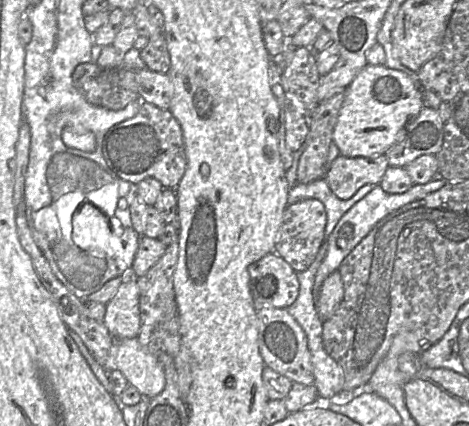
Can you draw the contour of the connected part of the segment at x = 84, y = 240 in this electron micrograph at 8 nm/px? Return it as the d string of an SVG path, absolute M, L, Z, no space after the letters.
M89 202L81 205L73 214L72 226L74 242L84 249L94 249L94 243L118 242L107 216Z

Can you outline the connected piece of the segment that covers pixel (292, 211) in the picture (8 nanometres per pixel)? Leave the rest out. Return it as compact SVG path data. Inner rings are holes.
M305 199L288 205L276 237L274 252L282 257L295 272L306 270L315 260L324 242L326 221L325 207L317 199Z

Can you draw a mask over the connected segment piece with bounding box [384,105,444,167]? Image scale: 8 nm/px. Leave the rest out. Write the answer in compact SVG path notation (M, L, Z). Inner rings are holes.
M423 105L419 114L407 127L405 137L384 154L389 167L405 167L422 155L436 155L444 139L443 123L439 113Z

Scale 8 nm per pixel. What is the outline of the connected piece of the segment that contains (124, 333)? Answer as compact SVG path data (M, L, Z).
M133 275L124 277L115 296L106 304L104 324L114 339L136 338L140 334L140 289Z

